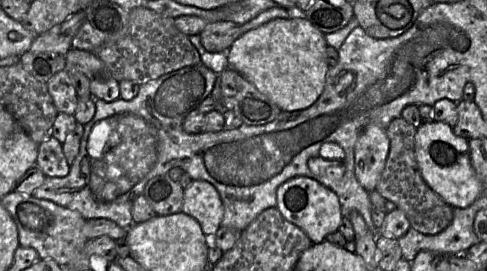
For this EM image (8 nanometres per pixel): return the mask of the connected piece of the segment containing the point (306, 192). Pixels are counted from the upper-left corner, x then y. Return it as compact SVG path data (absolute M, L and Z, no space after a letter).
M292 178L278 187L276 195L275 208L287 221L303 230L313 244L322 243L328 234L337 232L344 218L337 194L315 179Z

